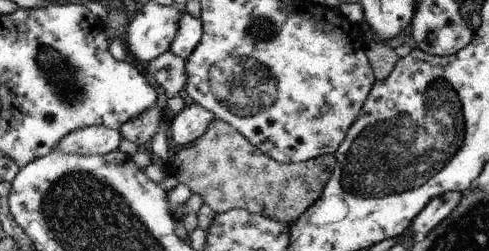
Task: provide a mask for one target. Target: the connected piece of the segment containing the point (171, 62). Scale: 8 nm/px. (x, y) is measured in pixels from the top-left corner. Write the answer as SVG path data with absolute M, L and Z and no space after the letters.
M167 50L161 56L148 62L144 68L147 73L153 75L159 86L165 88L170 97L184 91L185 84L187 84L185 62L186 60Z

